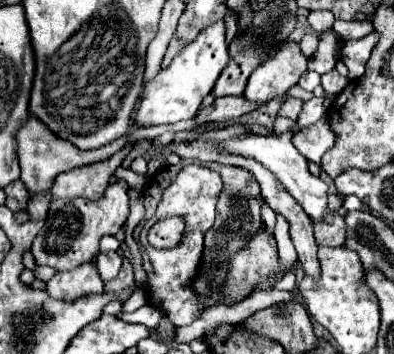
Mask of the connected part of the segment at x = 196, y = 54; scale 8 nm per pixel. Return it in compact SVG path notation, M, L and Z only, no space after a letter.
M218 20L210 24L204 32L198 34L198 38L188 44L168 68L146 86L146 94L142 98L142 104L138 108L138 122L144 126L154 124L172 124L180 120L194 118L198 112L200 102L212 92L218 76L226 68L230 56L228 56L228 44L226 44L226 24L224 20Z

